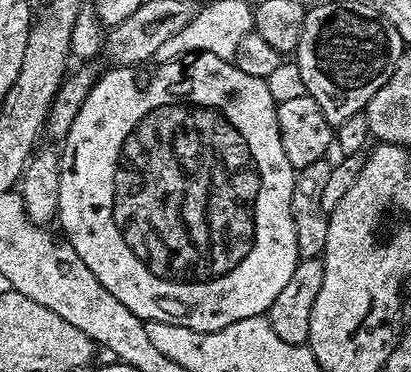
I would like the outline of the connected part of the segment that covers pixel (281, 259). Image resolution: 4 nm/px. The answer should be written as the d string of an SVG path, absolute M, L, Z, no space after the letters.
M198 53L184 60L156 63L151 67L118 65L109 68L109 70L109 73L101 72L97 76L90 95L86 95L86 103L82 103L74 123L70 123L70 131L62 139L64 149L62 148L60 153L60 182L58 183L58 207L56 208L58 225L64 228L62 237L70 243L70 247L74 247L74 251L78 251L82 263L86 263L86 267L90 267L90 271L94 271L94 275L98 275L98 283L102 283L102 287L106 287L106 291L110 291L110 295L114 295L114 299L118 299L118 303L130 307L130 311L134 311L134 315L138 315L140 320L145 323L181 325L182 327L190 327L193 333L216 333L222 327L230 327L234 323L238 323L238 319L250 319L267 314L268 308L274 303L274 299L278 299L278 295L282 292L282 287L286 287L290 275L294 275L296 262L301 260L296 242L296 232L294 231L294 219L292 218L292 192L294 191L297 170L292 168L290 159L286 159L286 151L282 151L282 135L278 131L278 115L276 114L278 103L270 95L267 80L254 75L246 75L246 71L238 71L235 63L223 61L213 53Z

